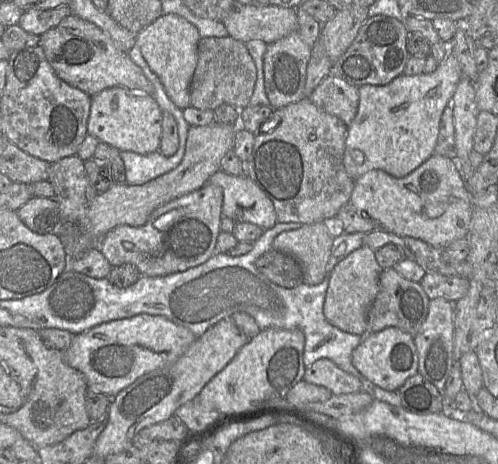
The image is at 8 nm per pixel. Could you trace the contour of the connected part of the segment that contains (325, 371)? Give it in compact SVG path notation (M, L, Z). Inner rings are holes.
M321 358L306 368L303 380L329 389L333 395L363 390L361 381L339 368L332 360Z

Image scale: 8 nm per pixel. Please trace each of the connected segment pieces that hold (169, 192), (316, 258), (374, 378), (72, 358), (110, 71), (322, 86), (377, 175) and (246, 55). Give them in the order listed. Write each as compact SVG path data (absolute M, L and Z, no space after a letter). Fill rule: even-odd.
M216 121L207 126L190 126L185 155L175 169L142 185L113 183L91 203L84 218L84 230L91 233L99 242L104 235L119 225L144 225L157 208L203 187L210 177L221 169L226 153L233 150L238 127L219 124Z
M323 221L283 231L273 241L273 249L293 256L300 264L303 282L320 284L327 272L334 237Z
M397 327L366 334L352 352L354 367L374 385L387 391L397 391L409 377L416 375L418 363L414 336Z
M138 314L130 318L113 320L74 335L71 345L62 351L64 361L84 374L87 387L95 393L113 398L142 375L174 363L196 340L188 328L160 315Z
M71 14L40 35L39 44L56 75L90 96L112 87L153 95L153 86L127 52L119 50L98 26Z
M330 74L316 87L309 100L349 126L358 111L358 89L335 74Z
M436 153L404 178L396 178L379 169L368 171L355 180L350 203L378 227L399 236L420 239L440 249L469 238L474 208L457 163Z
M231 36L201 38L190 85L190 106L214 111L220 105L228 104L239 110L244 109L250 106L256 81L256 65L246 43Z

